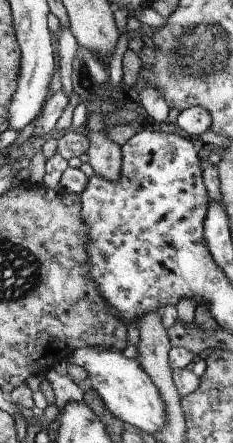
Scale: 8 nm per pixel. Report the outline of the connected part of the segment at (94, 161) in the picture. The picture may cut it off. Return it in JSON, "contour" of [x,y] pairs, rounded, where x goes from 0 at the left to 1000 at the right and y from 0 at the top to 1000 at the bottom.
{"contour":[[[386,298],[378,366],[412,395],[472,411],[519,402],[524,348],[519,332],[459,305],[429,298]]]}

